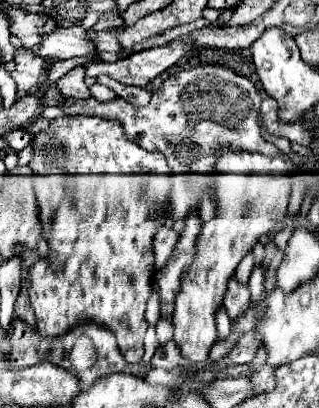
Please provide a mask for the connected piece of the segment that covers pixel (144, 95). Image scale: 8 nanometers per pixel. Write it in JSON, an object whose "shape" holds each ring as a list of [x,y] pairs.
{"shape":[[[99,75],[97,77],[97,83],[101,85],[107,85],[109,89],[113,89],[117,93],[117,97],[129,101],[129,103],[137,103],[137,105],[145,105],[149,99],[151,99],[151,93],[149,89],[143,89],[143,87],[127,87],[123,83],[117,83],[115,79],[109,79],[107,75]]]}

